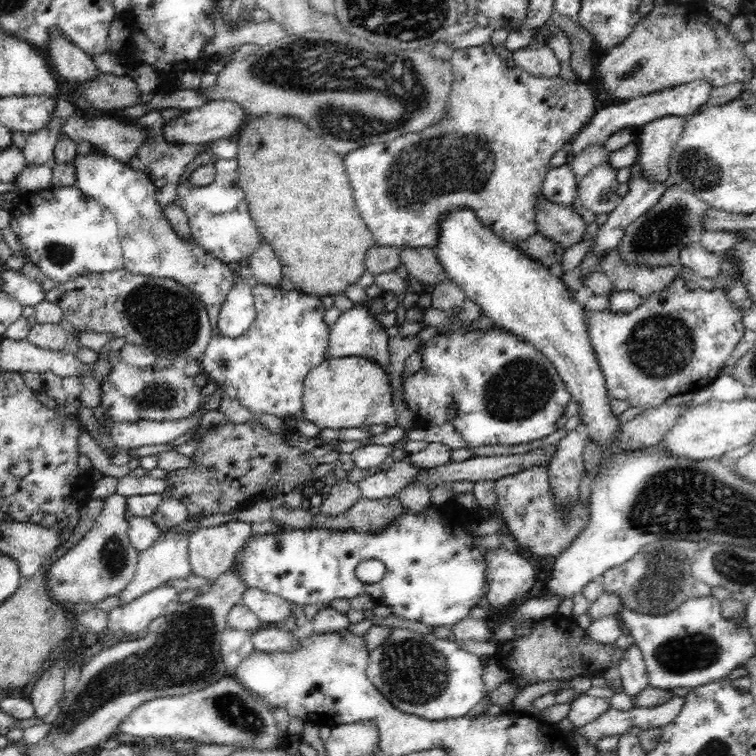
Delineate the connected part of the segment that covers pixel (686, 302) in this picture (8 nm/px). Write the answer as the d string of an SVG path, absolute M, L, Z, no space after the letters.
M678 274L665 289L653 292L643 299L636 310L616 313L606 309L589 313L586 319L588 334L601 371L606 377L608 396L646 410L664 404L670 396L693 393L708 387L721 372L746 329L743 313L727 297L730 288L732 285L728 288L716 286L712 290L701 287L690 290L686 286L686 280Z

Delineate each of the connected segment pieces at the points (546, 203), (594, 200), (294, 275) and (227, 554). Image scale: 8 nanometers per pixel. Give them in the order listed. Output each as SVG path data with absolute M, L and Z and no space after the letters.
M540 192L534 211L538 233L551 242L568 249L584 240L586 222L572 207L554 204Z
M608 162L596 166L578 184L578 196L582 206L595 214L610 214L623 199L616 190L620 184L617 170Z
M263 115L262 117L251 116L247 124L242 128L242 131L238 132L235 137L237 142L237 160L238 160L238 185L244 191L245 199L248 201L250 207L250 214L254 219L255 225L258 227L260 235L264 242L267 243L274 253L280 259L283 266L283 275L286 278L290 278L292 282L296 284L296 288L302 290L309 295L318 295L323 297L324 295L343 294L344 290L354 284L360 278L361 274L367 270L365 265L365 255L368 250L375 246L374 237L368 230L367 224L364 224L364 219L360 218L358 210L356 210L355 198L352 196L352 186L348 182L348 176L346 176L346 170L344 170L344 164L342 164L342 158L336 152L326 152L330 150L326 146L328 140L324 137L318 136L314 131L308 129L304 122L296 121L294 118L276 118L273 115Z
M241 520L229 521L218 526L196 528L188 540L188 558L192 567L192 574L203 577L211 582L216 581L232 567L232 562L242 550L246 538L251 536L251 523Z

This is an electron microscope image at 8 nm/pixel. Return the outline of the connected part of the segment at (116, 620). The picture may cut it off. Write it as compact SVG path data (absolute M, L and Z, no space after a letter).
M167 585L150 590L130 604L110 610L107 628L110 632L122 632L127 638L142 638L147 633L149 624L163 616L165 607L177 598L178 590Z

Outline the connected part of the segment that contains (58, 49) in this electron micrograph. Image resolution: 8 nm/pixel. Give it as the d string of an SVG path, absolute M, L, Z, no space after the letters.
M60 29L49 30L47 54L54 70L62 78L75 82L75 84L81 85L97 77L98 73L102 73L94 65L91 56L74 45L70 39L64 37Z

